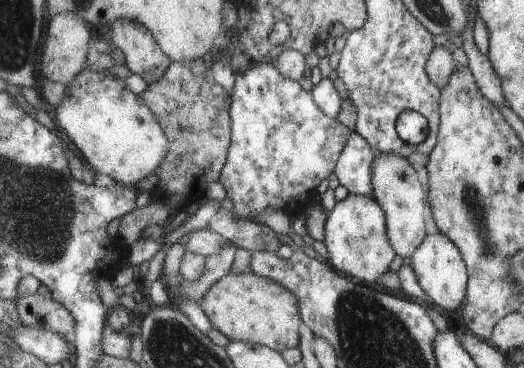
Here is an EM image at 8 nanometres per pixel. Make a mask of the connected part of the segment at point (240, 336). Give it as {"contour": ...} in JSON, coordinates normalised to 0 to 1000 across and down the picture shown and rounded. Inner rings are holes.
{"contour":[[[437,742],[403,780],[380,826],[405,886],[437,924],[500,935],[529,957],[571,938],[580,875],[571,815],[525,758],[487,742]]]}

